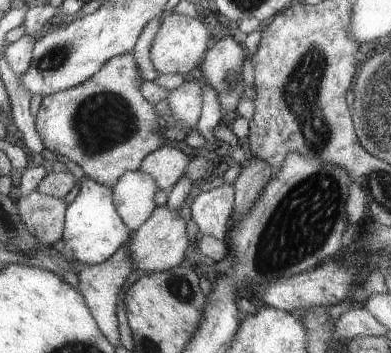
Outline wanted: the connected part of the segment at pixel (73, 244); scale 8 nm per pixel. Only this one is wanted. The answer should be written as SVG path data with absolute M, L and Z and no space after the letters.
M82 175L80 177L80 189L78 189L78 195L76 199L68 205L66 209L66 223L64 223L64 233L62 233L62 241L64 241L64 257L80 263L80 265L100 265L100 263L106 263L122 245L128 243L132 231L128 229L128 225L122 221L120 213L116 211L116 205L114 205L114 199L112 199L114 191L108 187L108 185L100 185L96 183L92 177L88 175Z

